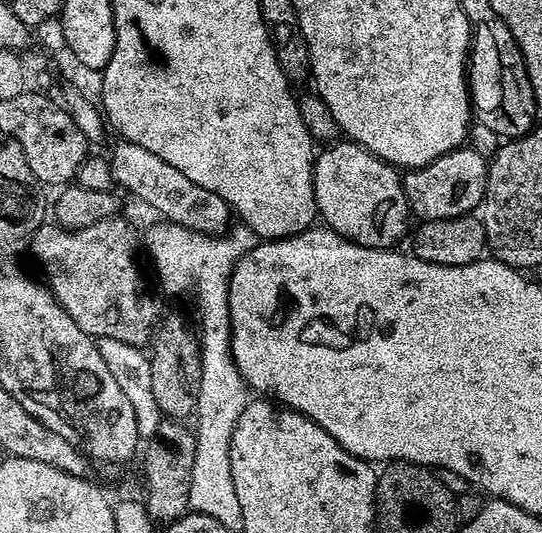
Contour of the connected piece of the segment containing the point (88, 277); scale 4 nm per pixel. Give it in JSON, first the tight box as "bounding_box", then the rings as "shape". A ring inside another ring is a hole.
{"bounding_box":[30,215,161,347],"shape":[[[117,215],[81,229],[62,229],[55,223],[44,223],[32,234],[30,244],[41,271],[48,276],[47,288],[84,333],[93,339],[109,337],[124,344],[144,347],[157,328],[161,313],[155,299],[144,294],[140,261],[136,258],[136,233],[122,218]]]}

